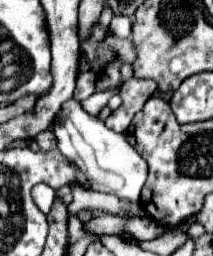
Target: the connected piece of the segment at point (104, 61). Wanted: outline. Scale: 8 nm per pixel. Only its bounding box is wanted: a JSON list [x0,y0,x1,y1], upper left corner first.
[74,22,136,100]

